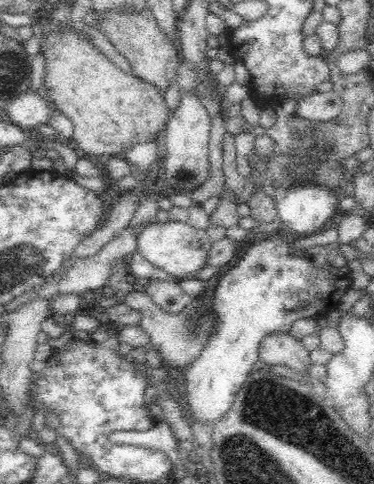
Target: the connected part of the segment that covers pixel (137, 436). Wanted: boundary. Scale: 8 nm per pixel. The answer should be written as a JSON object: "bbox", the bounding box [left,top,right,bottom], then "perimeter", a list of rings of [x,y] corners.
{"bbox":[108,422,180,462],"perimeter":[[[162,422],[162,424],[156,424],[154,428],[148,428],[146,432],[140,430],[140,432],[128,432],[128,430],[112,430],[110,436],[108,436],[112,442],[116,444],[144,444],[144,446],[154,446],[154,448],[160,448],[168,454],[168,458],[174,462],[174,460],[180,460],[176,456],[176,440],[172,436],[172,430],[170,430],[170,424]]]}

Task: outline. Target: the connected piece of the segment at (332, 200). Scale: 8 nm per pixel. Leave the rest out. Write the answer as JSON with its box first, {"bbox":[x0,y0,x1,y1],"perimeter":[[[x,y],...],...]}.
{"bbox":[276,186,338,238],"perimeter":[[[304,186],[294,190],[276,188],[278,222],[290,228],[296,238],[314,236],[338,210],[338,198],[318,186]]]}

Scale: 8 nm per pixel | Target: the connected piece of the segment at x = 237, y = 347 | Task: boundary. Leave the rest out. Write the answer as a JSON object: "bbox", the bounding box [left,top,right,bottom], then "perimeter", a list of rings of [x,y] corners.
{"bbox":[182,236,352,430],"perimeter":[[[282,236],[282,238],[272,238],[272,240],[266,240],[266,242],[256,242],[254,246],[250,246],[250,248],[246,250],[246,254],[238,260],[238,264],[236,264],[226,276],[220,276],[220,278],[218,278],[218,284],[216,284],[216,314],[218,314],[218,322],[220,322],[218,332],[214,334],[212,340],[208,340],[208,346],[206,346],[206,350],[200,354],[200,358],[186,370],[186,390],[184,390],[184,392],[186,392],[186,410],[182,410],[182,412],[184,412],[184,416],[186,416],[192,424],[202,422],[202,424],[206,424],[206,426],[210,426],[210,428],[214,430],[214,426],[216,426],[220,420],[224,420],[224,416],[228,416],[228,410],[232,410],[232,404],[234,404],[236,394],[240,392],[242,384],[244,384],[246,378],[250,376],[252,368],[254,368],[256,364],[260,364],[260,362],[258,362],[258,360],[260,360],[258,350],[260,350],[260,342],[262,342],[264,336],[268,336],[268,334],[272,334],[272,332],[290,332],[292,326],[294,326],[294,322],[300,320],[300,318],[324,318],[326,312],[334,312],[334,310],[336,310],[336,306],[338,306],[338,302],[342,300],[342,296],[350,290],[350,284],[352,284],[352,270],[346,266],[348,260],[346,260],[340,252],[334,252],[334,250],[332,250],[336,244],[332,244],[332,246],[314,246],[314,248],[308,248],[308,250],[302,250],[302,252],[290,256],[290,250],[288,250],[290,246],[288,246],[288,244],[292,244],[292,242],[294,242],[292,236]]]}

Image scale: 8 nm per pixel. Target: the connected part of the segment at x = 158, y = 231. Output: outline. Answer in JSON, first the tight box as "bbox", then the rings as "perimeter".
{"bbox":[138,222,214,282],"perimeter":[[[164,222],[154,226],[142,226],[138,234],[138,248],[142,256],[156,268],[160,268],[166,276],[182,282],[186,278],[192,278],[192,274],[204,270],[210,264],[210,254],[214,242],[206,234],[206,230],[196,230],[194,226],[180,224],[180,222]]]}

